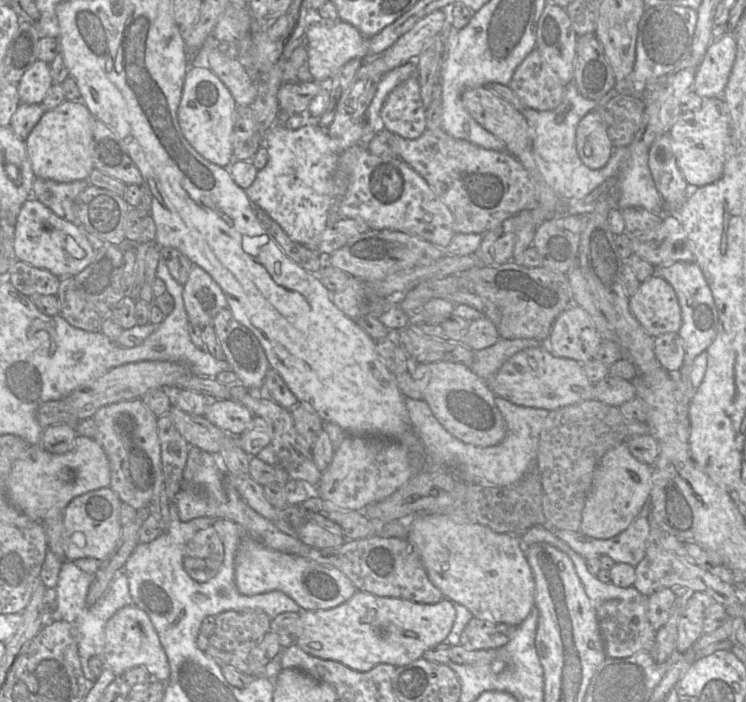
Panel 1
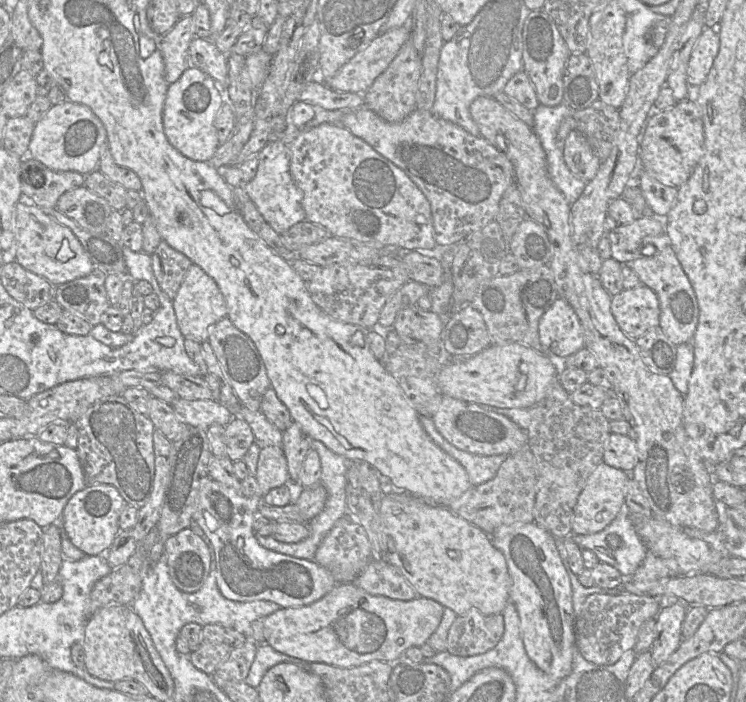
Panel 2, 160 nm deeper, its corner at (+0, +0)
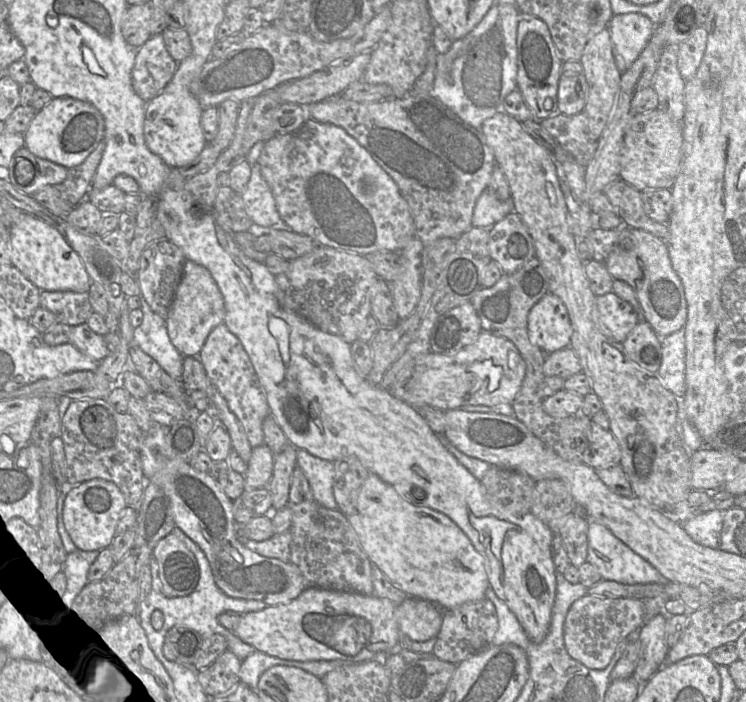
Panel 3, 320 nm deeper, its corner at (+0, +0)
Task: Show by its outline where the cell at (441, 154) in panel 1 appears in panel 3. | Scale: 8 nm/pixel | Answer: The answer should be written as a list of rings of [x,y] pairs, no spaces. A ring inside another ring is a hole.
[[[408,92],[402,97],[390,97],[376,102],[354,102],[346,100],[341,94],[334,95],[323,101],[309,104],[306,106],[308,118],[322,123],[329,123],[341,127],[345,132],[352,136],[363,148],[365,148],[378,165],[393,179],[400,194],[408,204],[411,212],[416,236],[421,239],[424,246],[433,243],[436,239],[450,237],[458,239],[464,232],[472,227],[472,216],[477,199],[483,191],[487,189],[496,160],[492,149],[486,143],[485,137],[480,128],[474,128],[464,122],[457,114],[442,104],[438,99],[431,96],[430,93]]]

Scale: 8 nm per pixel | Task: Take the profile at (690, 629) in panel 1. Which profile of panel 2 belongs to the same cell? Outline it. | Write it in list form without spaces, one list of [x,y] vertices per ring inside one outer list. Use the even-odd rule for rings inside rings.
[[[677,603],[660,609],[656,615],[657,634],[649,650],[656,667],[665,662],[683,640],[681,626],[687,611],[687,606]]]

